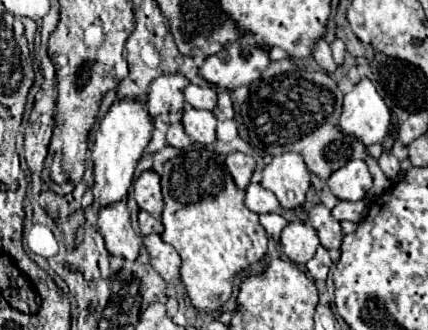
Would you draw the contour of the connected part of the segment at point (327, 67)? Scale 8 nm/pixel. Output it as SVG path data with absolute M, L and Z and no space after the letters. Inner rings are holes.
M321 39L321 41L317 43L317 47L315 47L315 51L313 51L313 57L315 57L315 61L319 63L319 67L321 67L323 71L327 71L327 73L333 73L333 71L337 69L337 65L335 65L333 59L331 59L331 47L329 47L329 43L327 43L325 39Z

